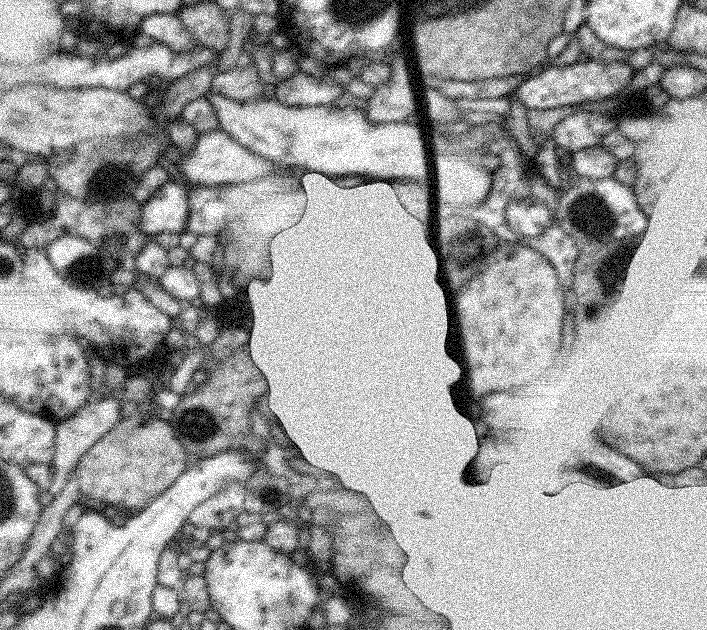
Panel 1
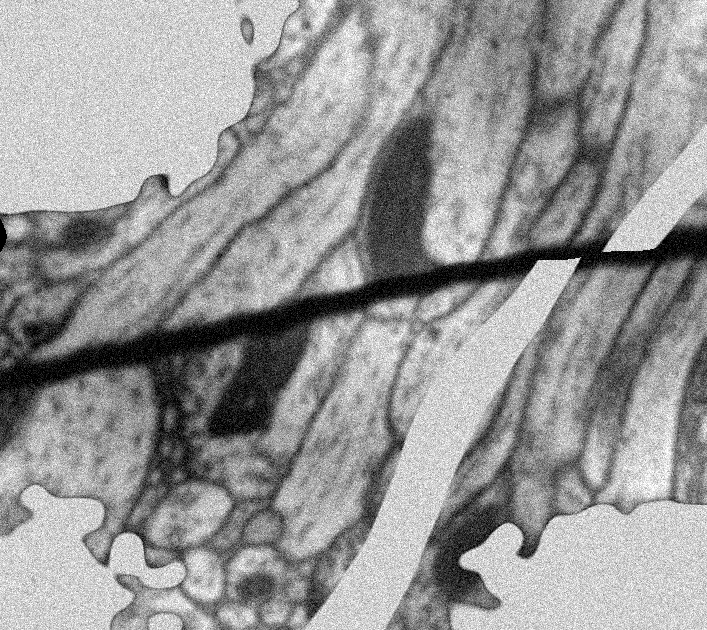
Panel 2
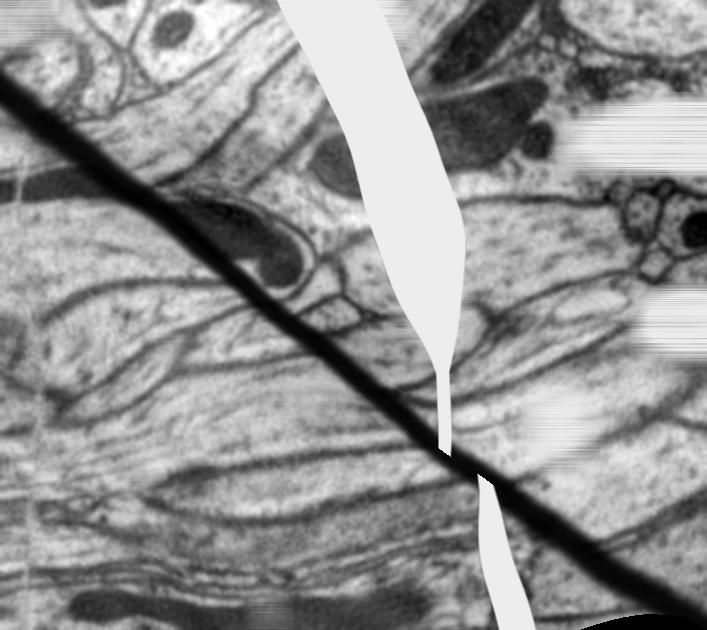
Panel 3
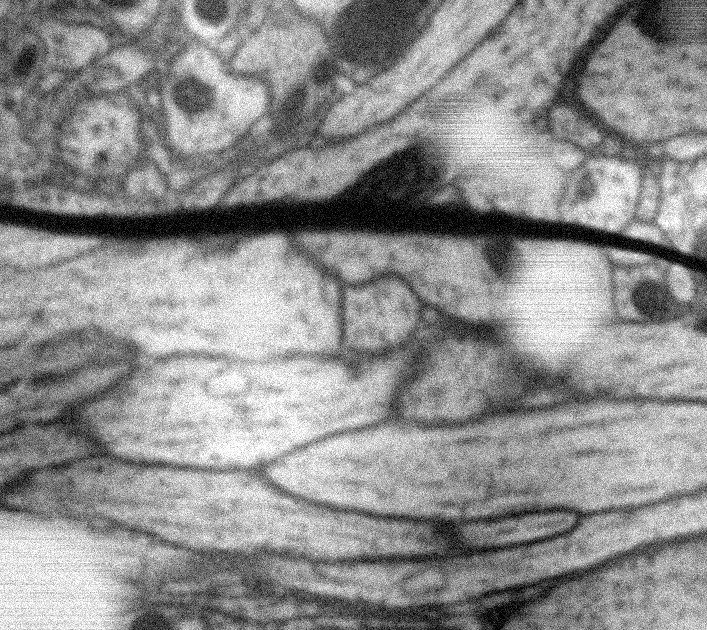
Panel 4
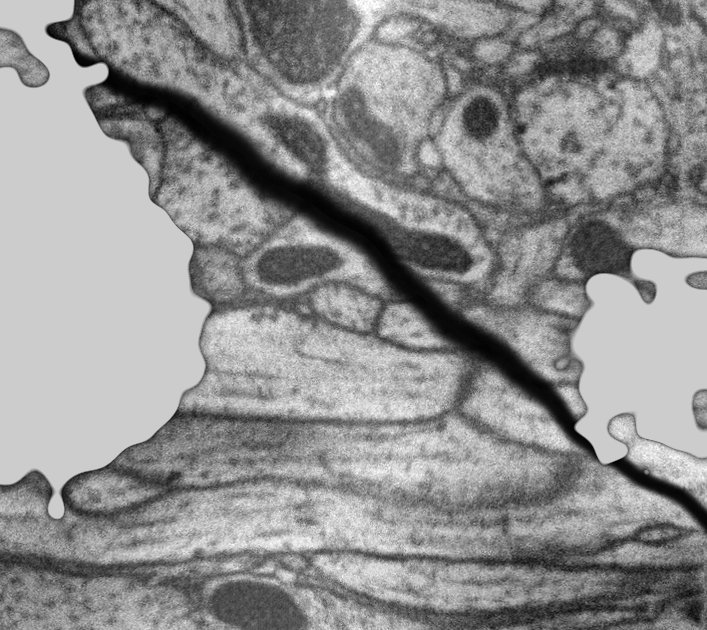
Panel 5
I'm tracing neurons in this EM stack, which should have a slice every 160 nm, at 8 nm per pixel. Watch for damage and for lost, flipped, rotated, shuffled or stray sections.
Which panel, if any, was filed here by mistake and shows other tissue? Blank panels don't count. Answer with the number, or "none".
1

